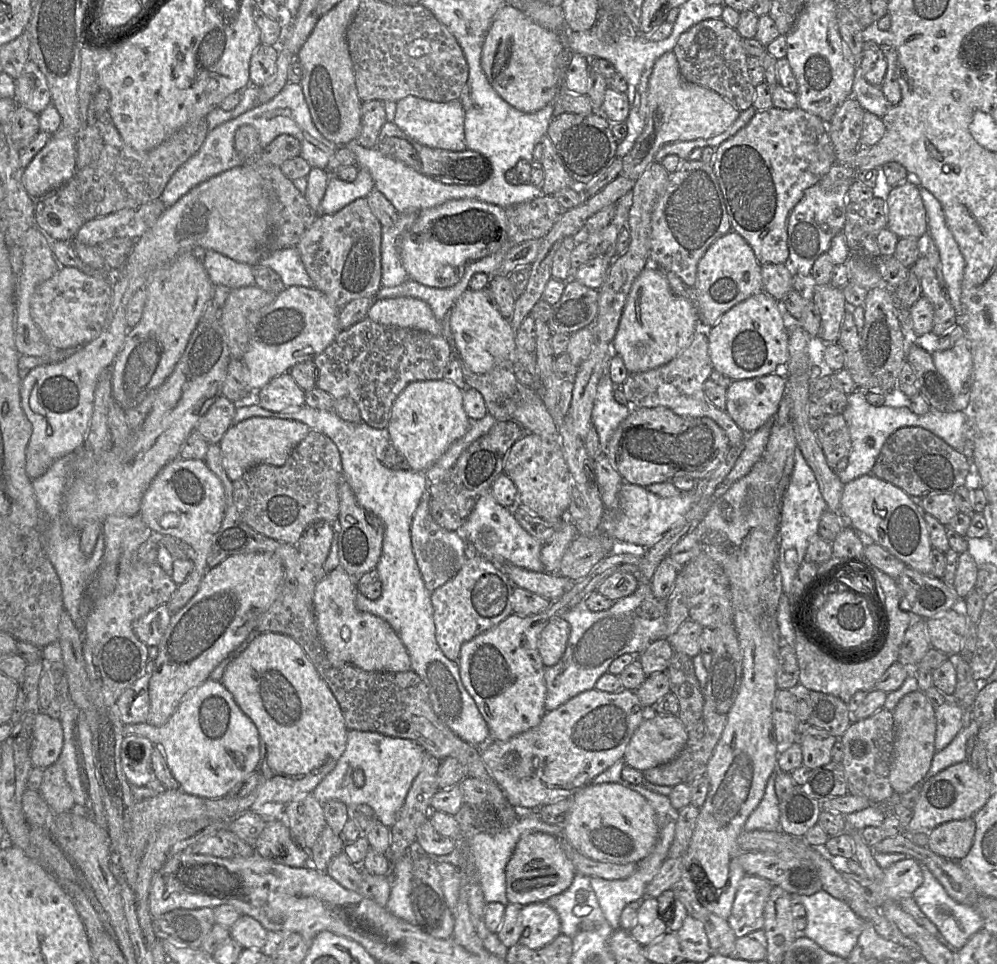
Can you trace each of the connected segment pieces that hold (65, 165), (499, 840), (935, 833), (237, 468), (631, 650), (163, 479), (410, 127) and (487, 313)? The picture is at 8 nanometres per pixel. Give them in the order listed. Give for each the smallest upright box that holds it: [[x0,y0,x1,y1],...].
[[22,126,76,198],[432,810,566,907],[927,818,975,861],[219,417,311,482],[544,584,666,712],[139,459,225,613],[393,96,467,151],[449,286,535,375]]

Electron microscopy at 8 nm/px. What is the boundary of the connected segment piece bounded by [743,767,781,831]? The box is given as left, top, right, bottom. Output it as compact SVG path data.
M777 767L770 775L765 794L759 805L747 818L743 831L781 831L779 800L775 792L775 778L778 770Z

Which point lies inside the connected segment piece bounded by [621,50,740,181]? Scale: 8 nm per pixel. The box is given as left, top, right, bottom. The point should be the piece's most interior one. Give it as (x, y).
(678, 111)

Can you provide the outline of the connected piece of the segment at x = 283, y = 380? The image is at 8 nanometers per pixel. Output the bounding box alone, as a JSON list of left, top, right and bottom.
[256,373,305,412]

